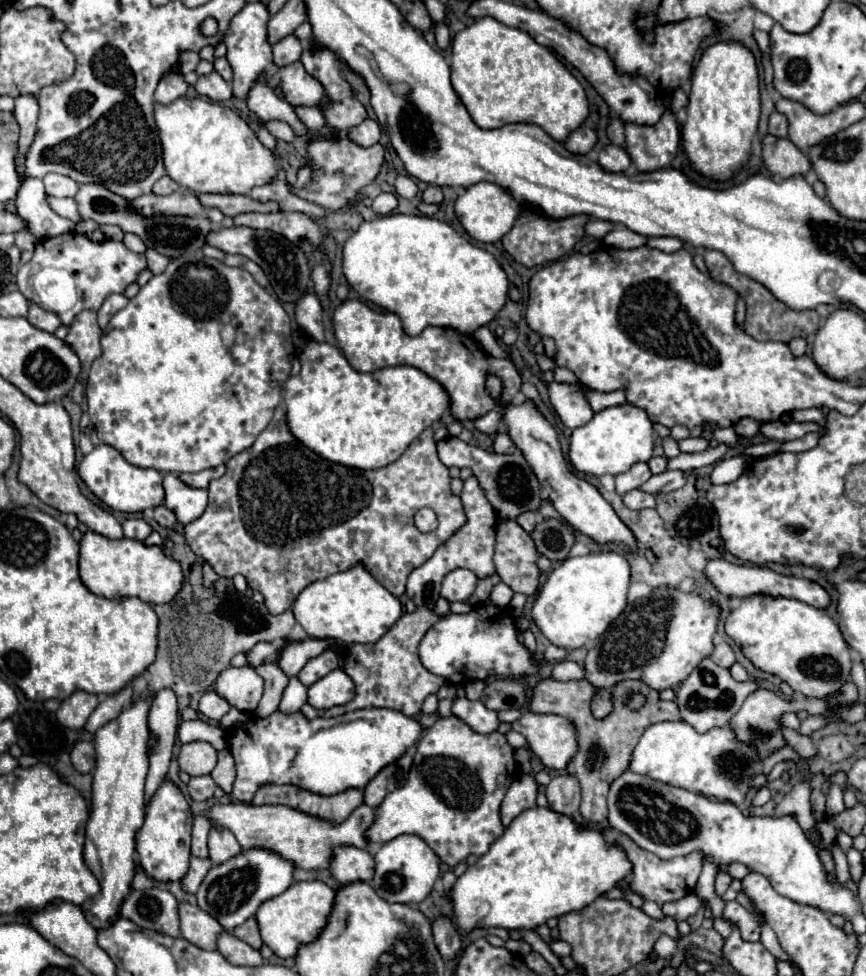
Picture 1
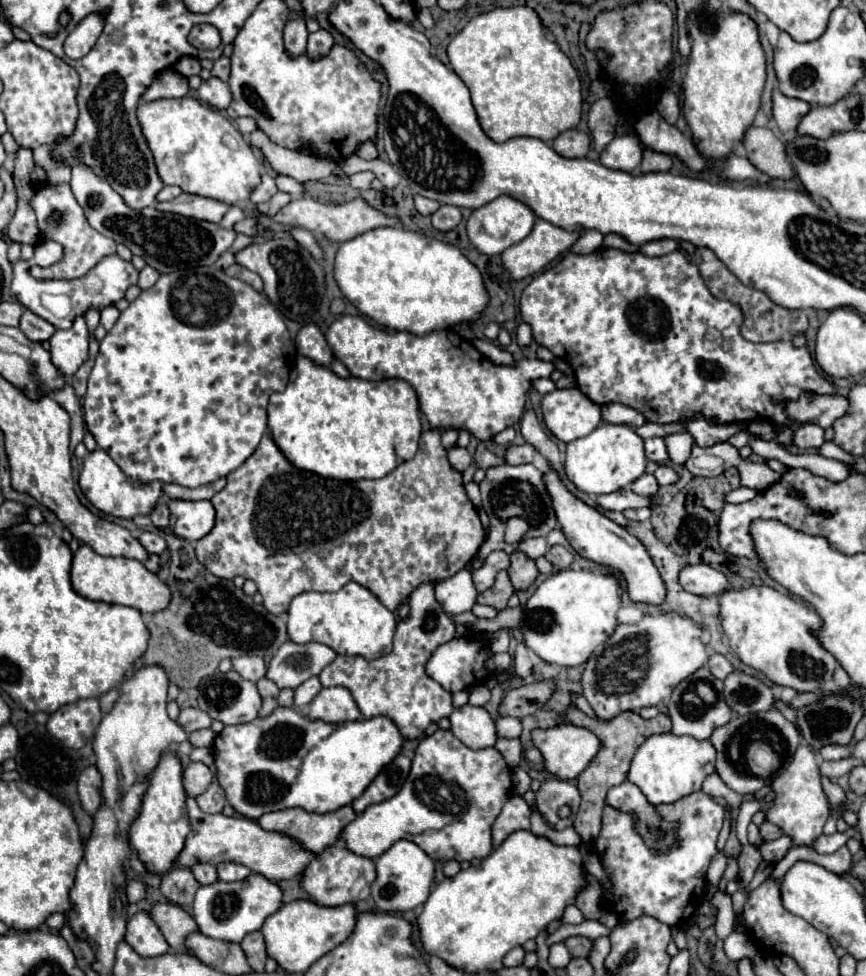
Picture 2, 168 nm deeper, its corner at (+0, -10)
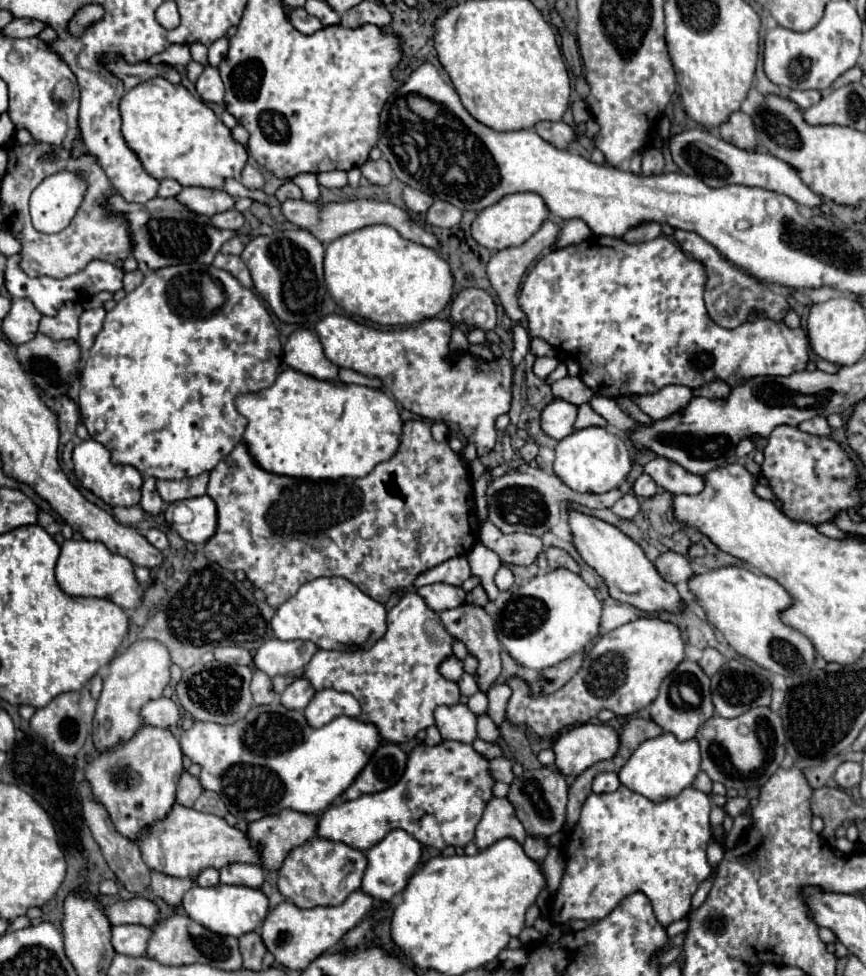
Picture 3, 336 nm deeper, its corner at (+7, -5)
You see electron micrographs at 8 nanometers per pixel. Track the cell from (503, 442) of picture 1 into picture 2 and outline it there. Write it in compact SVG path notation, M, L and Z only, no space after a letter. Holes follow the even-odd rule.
M530 444L510 446L506 450L506 462L508 464L528 464L528 462L534 460L534 454L536 454L536 448L530 446Z

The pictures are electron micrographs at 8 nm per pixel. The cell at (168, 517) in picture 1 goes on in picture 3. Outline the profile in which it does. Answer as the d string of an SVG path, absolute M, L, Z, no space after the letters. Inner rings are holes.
M147 477L145 483L143 483L143 497L141 497L141 503L145 513L149 515L159 515L163 511L163 501L155 489L155 479L153 477Z

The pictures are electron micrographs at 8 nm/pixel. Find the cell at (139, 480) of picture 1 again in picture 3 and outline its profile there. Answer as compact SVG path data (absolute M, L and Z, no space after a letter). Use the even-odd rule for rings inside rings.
M81 441L73 449L73 465L75 465L75 475L81 481L85 489L89 489L93 495L103 499L111 507L133 507L141 501L141 487L143 487L143 477L141 473L131 467L131 465L113 465L109 451L93 441Z

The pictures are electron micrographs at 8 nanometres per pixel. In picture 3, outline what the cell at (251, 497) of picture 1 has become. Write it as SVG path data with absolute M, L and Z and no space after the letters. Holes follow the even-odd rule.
M413 419L413 421L407 421L403 425L403 435L401 435L401 445L399 445L399 451L397 455L393 455L389 461L383 461L379 463L369 475L365 477L359 477L359 479L351 479L351 477L345 477L345 479L337 479L337 481L329 481L329 479L321 479L321 495L319 495L319 481L313 481L313 479L301 479L301 477L287 477L287 475L277 475L277 473L271 473L271 471L265 471L261 469L255 459L251 457L249 453L249 447L247 443L239 443L213 471L211 471L211 479L209 479L209 487L207 487L207 495L215 501L217 505L217 531L215 535L203 545L203 553L209 561L217 561L217 565L221 565L223 569L229 569L229 571L245 571L247 579L259 587L263 593L265 593L265 601L277 609L281 603L285 603L289 597L293 597L297 593L297 589L307 583L307 581L313 581L313 579L319 579L319 577L345 577L349 579L351 583L355 583L363 593L367 593L369 597L373 597L375 601L379 603L387 603L389 597L397 591L397 589L409 589L413 587L413 581L437 567L439 563L447 561L447 559L453 559L457 555L467 555L469 549L473 547L475 543L475 535L479 533L479 525L477 525L477 517L475 517L475 503L473 503L473 487L471 487L471 481L469 481L469 471L467 471L467 465L463 461L461 455L453 453L451 447L447 443L439 443L433 439L431 435L431 427L429 423L425 423L423 419Z

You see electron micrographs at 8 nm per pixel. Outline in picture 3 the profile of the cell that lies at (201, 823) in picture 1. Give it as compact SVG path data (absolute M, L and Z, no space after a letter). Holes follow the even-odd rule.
M203 869L197 875L197 885L201 887L211 887L211 885L219 885L219 871L217 869Z

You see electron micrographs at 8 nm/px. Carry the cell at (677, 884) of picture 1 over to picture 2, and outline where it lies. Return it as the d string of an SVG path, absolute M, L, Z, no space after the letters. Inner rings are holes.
M692 792L690 796L674 804L658 804L658 814L666 822L678 822L678 846L670 846L664 852L656 852L646 846L636 832L634 814L604 806L602 830L594 842L596 854L610 880L610 890L602 890L602 906L618 916L622 922L630 922L640 914L648 914L668 926L686 924L702 898L706 898L706 870L716 854L716 840L724 820L724 808L718 806L704 792Z

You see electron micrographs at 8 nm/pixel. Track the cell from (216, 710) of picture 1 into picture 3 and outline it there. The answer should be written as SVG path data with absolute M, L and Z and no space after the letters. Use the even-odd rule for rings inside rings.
M159 697L159 699L143 705L141 715L143 715L147 725L161 727L161 729L169 729L181 721L179 705L171 699L165 699L165 697Z

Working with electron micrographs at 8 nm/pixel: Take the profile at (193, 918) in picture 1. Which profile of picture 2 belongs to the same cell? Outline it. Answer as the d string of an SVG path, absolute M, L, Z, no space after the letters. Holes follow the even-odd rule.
M170 902L154 904L150 910L150 918L156 922L160 932L164 934L172 952L184 952L186 950L184 938L192 930L198 930L194 918L188 912L184 912L180 906L170 904Z

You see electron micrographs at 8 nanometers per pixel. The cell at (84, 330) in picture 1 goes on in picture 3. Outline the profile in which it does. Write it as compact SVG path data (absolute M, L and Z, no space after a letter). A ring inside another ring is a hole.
M65 303L55 317L41 319L39 331L51 337L53 341L63 341L63 339L77 341L81 313L83 313L83 307L79 303Z

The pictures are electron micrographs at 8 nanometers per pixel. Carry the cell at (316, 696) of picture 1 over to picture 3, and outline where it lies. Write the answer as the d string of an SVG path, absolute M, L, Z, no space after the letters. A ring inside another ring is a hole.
M321 689L313 695L313 701L305 707L305 717L311 727L321 727L333 721L339 715L357 717L361 713L359 701L349 695L335 689Z

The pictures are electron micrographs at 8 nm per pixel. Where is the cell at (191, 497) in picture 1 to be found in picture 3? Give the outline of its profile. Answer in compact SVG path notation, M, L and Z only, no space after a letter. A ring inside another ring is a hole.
M203 495L203 497L193 497L193 499L181 501L181 503L187 505L187 507L193 511L193 521L187 523L187 525L173 525L171 515L173 515L175 503L165 509L165 521L167 521L173 529L177 529L177 533L179 533L185 541L205 543L205 541L215 533L215 527L217 527L217 511L215 511L213 499L207 497L207 495Z

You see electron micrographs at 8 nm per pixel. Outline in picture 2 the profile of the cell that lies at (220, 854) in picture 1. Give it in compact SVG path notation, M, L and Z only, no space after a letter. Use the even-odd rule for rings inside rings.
M222 862L220 866L216 866L218 870L218 878L222 882L236 882L236 880L246 880L252 872L246 866L240 866L236 862Z

